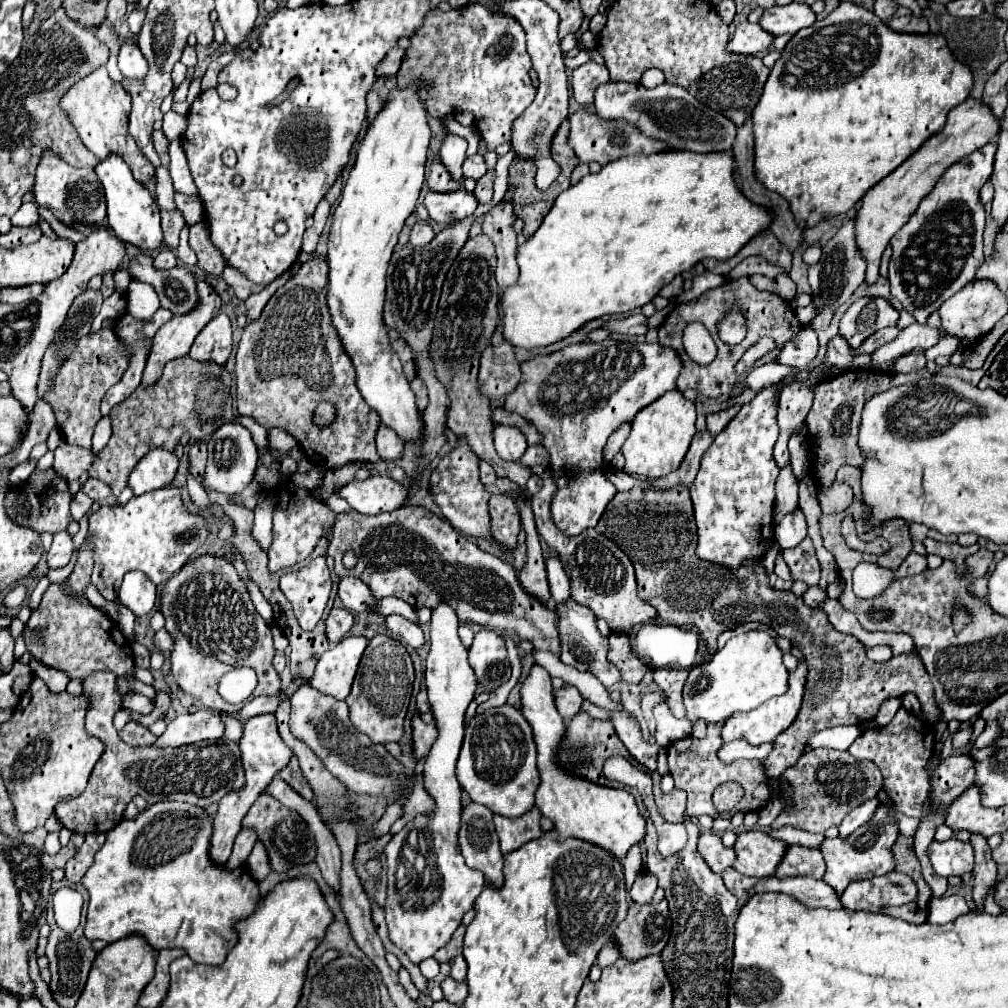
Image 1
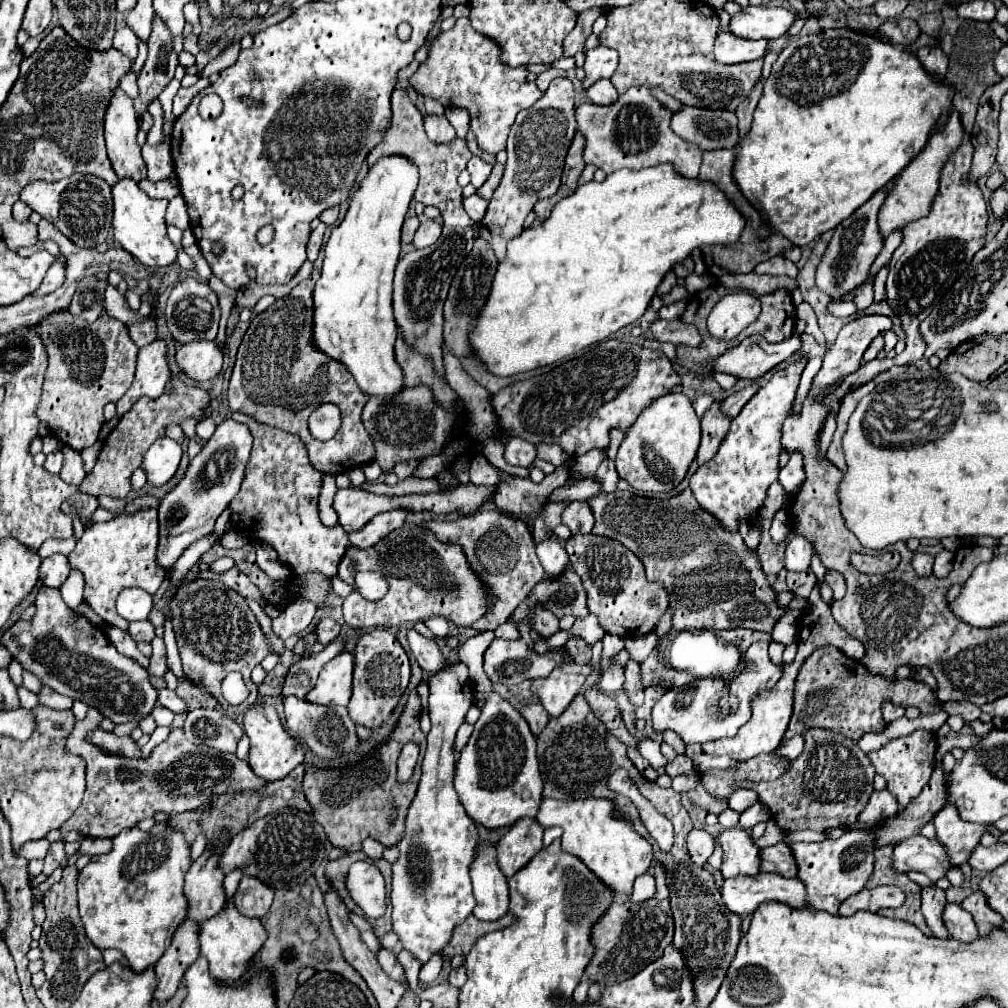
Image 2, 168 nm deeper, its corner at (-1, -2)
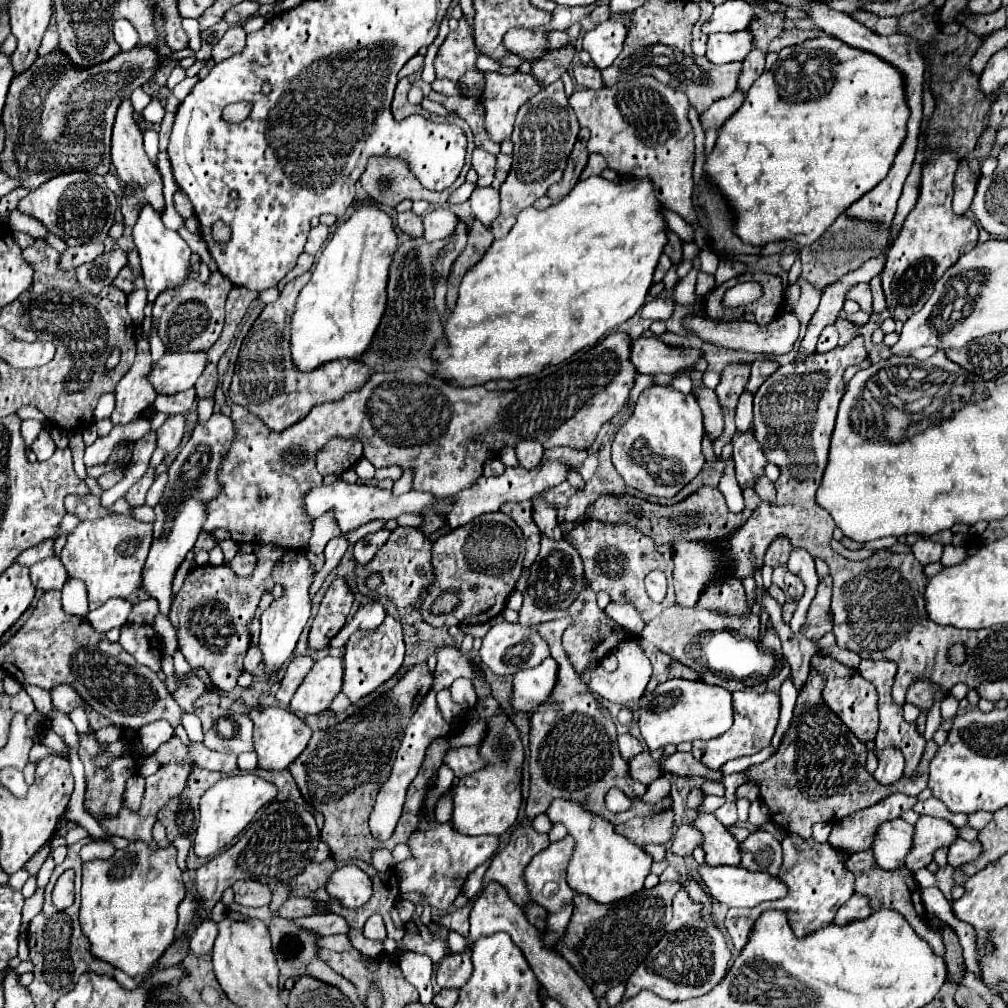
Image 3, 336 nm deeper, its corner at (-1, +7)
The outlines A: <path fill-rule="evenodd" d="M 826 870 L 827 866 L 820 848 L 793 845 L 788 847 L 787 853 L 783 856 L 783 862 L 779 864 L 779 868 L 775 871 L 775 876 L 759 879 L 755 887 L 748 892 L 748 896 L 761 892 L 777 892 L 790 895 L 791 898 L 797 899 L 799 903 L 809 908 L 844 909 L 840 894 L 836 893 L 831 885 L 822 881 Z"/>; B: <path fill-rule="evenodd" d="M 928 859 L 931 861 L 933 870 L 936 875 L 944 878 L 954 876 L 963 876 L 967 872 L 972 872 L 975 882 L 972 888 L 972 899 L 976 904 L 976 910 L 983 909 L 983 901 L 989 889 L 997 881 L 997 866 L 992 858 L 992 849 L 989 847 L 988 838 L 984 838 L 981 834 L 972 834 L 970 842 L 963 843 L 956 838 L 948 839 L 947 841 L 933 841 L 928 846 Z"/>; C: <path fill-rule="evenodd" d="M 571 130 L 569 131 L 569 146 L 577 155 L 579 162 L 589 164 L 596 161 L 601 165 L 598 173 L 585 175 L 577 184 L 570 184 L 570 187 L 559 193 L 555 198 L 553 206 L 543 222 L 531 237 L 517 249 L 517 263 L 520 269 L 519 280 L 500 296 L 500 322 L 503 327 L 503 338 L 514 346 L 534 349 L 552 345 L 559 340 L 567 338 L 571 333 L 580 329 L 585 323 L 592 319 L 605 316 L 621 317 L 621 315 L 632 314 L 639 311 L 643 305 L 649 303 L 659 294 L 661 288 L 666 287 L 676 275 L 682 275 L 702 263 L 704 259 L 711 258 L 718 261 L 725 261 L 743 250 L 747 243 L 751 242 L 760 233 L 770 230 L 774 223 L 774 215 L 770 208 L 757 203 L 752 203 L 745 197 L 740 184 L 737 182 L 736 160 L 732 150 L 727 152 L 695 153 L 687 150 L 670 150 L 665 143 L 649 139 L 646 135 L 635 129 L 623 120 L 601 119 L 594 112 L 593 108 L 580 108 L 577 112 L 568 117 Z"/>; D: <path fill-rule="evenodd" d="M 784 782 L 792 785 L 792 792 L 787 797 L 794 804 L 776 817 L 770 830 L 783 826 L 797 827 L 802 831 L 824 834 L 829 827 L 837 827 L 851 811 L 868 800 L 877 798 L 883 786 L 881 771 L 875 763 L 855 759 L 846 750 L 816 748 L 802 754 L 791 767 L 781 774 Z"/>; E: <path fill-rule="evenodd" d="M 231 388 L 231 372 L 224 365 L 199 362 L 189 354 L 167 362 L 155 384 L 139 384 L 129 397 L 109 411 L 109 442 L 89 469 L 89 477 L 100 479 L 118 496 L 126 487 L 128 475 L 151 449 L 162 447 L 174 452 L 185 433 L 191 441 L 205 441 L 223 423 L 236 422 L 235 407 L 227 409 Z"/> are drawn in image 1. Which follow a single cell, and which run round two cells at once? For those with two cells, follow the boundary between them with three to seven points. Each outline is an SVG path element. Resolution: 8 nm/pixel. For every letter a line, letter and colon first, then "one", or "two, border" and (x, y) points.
A: two, border (774, 877), (787, 878), (793, 875), (803, 875), (821, 880)
B: two, border (970, 842), (973, 849), (972, 871)
C: two, border (669, 150), (665, 149), (646, 155), (639, 153), (629, 154), (601, 165)
D: one
E: one

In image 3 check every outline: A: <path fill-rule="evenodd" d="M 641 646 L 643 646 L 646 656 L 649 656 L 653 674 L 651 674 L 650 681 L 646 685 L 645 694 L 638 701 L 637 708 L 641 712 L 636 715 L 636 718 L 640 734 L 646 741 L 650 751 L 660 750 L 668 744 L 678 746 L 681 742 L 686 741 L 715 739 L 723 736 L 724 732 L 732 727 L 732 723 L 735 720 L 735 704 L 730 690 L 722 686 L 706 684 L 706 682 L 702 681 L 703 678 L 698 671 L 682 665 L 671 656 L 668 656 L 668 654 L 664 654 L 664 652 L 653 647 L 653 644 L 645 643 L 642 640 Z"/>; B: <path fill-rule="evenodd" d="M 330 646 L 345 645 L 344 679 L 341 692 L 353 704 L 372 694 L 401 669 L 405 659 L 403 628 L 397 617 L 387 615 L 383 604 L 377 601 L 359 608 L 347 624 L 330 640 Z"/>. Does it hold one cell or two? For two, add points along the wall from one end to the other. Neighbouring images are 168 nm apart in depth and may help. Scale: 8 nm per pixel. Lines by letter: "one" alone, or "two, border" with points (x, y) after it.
A: two, border (701, 681), (699, 679), (674, 677), (660, 683), (652, 691), (645, 694)
B: two, border (386, 614), (373, 629), (356, 631), (345, 642), (345, 645)

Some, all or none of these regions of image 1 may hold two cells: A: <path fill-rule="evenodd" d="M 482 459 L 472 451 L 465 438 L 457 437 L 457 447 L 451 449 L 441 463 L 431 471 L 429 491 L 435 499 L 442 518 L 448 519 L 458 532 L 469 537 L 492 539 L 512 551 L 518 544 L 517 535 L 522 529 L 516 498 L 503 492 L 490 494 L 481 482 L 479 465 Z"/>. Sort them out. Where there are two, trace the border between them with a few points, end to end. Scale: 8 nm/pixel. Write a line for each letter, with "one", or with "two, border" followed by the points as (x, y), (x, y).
A: two, border (490, 494), (487, 509), (490, 515), (492, 538)

